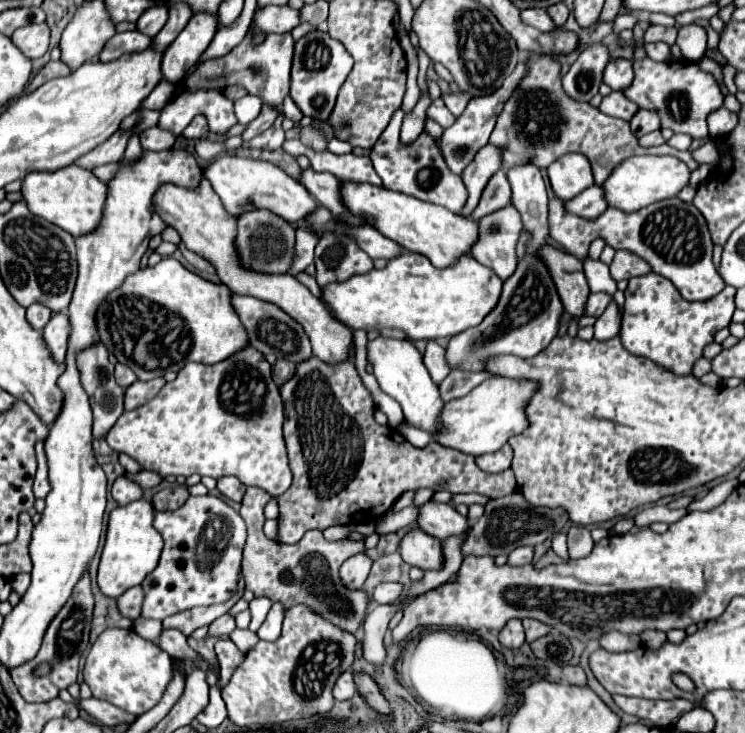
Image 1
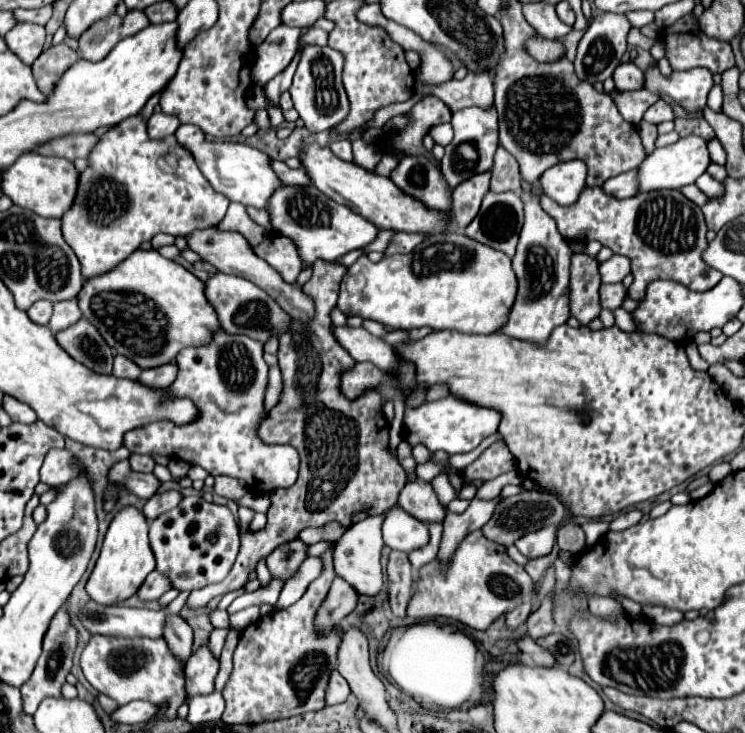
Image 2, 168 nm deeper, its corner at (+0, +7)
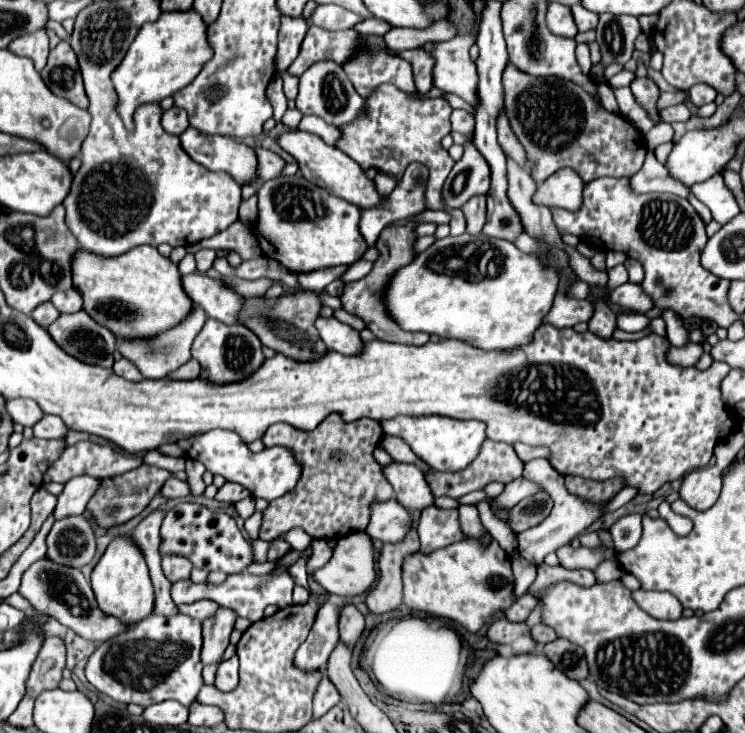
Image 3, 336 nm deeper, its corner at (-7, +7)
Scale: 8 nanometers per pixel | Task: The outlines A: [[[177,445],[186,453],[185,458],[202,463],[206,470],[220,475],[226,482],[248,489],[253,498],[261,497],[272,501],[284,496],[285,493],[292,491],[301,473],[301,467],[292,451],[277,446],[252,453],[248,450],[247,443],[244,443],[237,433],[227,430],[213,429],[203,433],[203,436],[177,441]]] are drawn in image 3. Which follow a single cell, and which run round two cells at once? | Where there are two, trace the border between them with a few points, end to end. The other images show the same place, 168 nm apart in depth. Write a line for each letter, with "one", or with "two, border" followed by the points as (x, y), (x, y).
A: one

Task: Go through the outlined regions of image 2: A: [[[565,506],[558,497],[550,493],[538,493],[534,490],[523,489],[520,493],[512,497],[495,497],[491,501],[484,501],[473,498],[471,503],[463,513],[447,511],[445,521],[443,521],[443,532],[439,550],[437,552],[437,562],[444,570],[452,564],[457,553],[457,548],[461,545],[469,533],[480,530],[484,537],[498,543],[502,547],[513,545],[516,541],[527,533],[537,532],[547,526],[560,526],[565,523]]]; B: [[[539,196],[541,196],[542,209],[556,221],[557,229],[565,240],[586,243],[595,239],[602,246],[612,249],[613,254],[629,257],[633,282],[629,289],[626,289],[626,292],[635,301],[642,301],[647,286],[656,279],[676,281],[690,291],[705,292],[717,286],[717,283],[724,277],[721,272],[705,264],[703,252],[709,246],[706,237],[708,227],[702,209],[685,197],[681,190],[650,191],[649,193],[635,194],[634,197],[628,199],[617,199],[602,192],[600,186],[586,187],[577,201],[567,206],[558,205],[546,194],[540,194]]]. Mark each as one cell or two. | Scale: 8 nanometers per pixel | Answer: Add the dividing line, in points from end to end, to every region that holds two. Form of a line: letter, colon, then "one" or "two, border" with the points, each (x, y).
A: two, border (502, 499), (496, 503), (492, 515), (482, 525), (480, 530)
B: one

